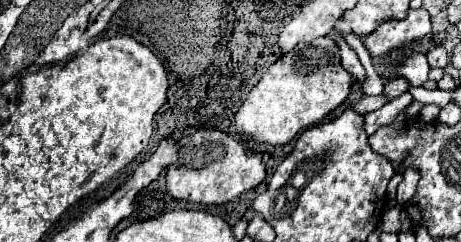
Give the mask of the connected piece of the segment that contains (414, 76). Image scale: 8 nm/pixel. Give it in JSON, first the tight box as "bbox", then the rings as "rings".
{"bbox":[396,53,428,87],"rings":[[[416,53],[408,59],[404,59],[400,63],[400,67],[396,69],[396,77],[402,77],[406,79],[412,87],[418,87],[422,85],[426,79],[428,79],[428,61],[426,61],[426,55],[424,53]]]}

